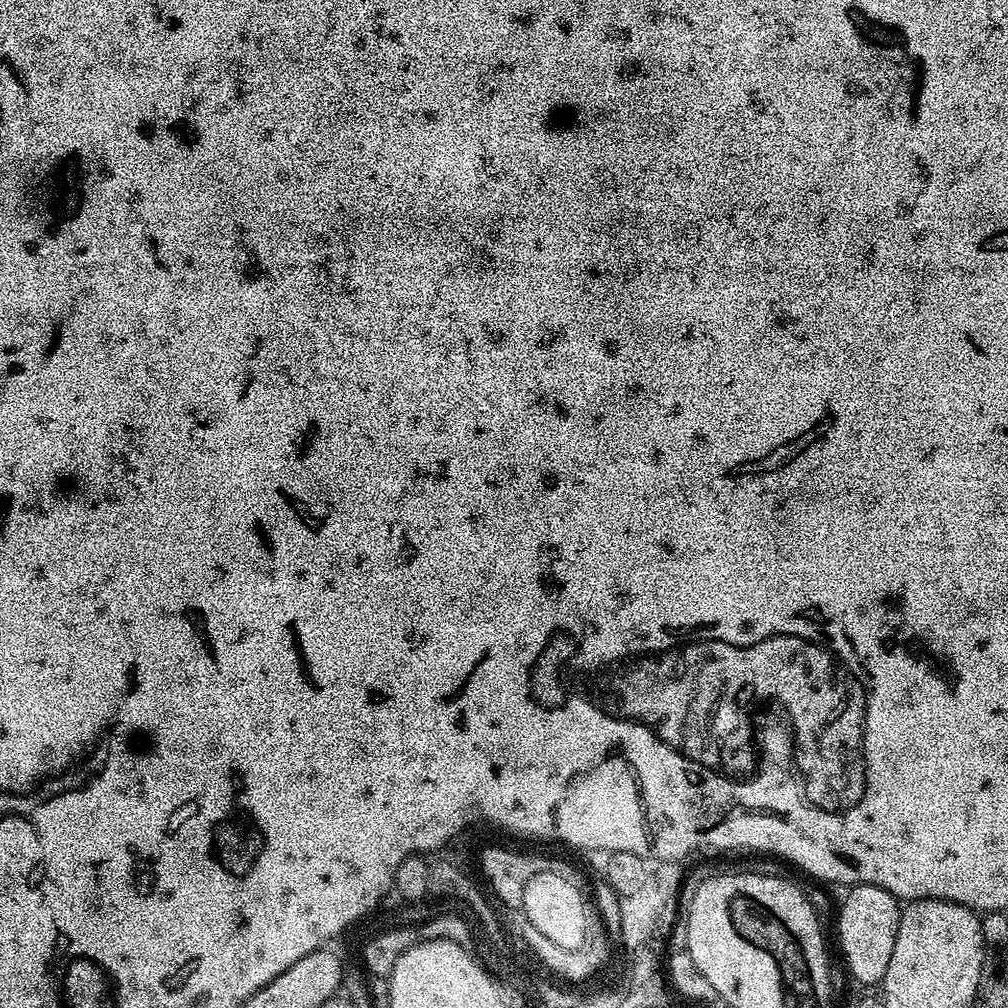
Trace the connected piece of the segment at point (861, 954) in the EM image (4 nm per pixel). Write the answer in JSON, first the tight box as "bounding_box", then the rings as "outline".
{"bounding_box":[836,884,902,985],"outline":[[[853,884],[847,889],[848,892],[844,896],[844,901],[840,904],[840,917],[836,920],[836,932],[840,935],[840,952],[844,955],[844,964],[848,967],[848,972],[857,981],[857,985],[879,985],[886,974],[886,966],[890,966],[890,954],[894,950],[894,938],[898,938],[898,922],[900,921],[900,913],[902,911],[901,901],[892,896],[886,890],[882,890],[882,886],[870,886],[869,884]]]}

